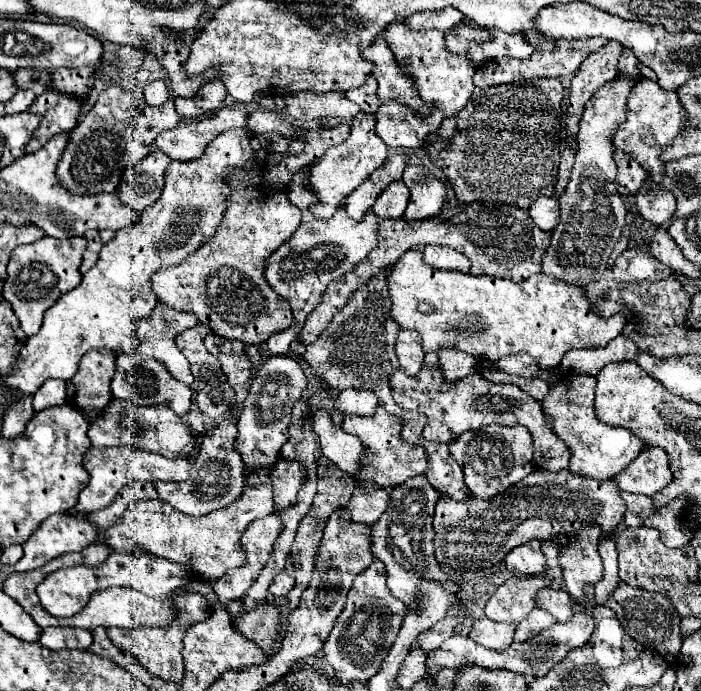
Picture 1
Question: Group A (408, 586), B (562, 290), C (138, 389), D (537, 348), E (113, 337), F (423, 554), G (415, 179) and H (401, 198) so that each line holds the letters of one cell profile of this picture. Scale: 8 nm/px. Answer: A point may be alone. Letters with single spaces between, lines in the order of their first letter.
A F
B D
C
E
G
H

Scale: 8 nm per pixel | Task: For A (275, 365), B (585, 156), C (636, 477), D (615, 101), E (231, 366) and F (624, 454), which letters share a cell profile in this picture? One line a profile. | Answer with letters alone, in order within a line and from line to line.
A
B D
C
E
F

